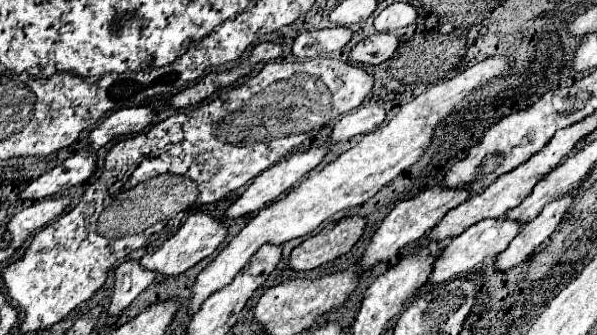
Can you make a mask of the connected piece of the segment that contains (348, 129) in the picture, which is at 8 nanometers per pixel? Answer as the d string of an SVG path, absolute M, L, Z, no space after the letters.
M361 106L355 112L345 114L335 124L335 128L331 132L331 140L333 142L345 142L345 140L351 140L353 136L371 132L385 120L385 116L387 116L387 112L379 106Z

